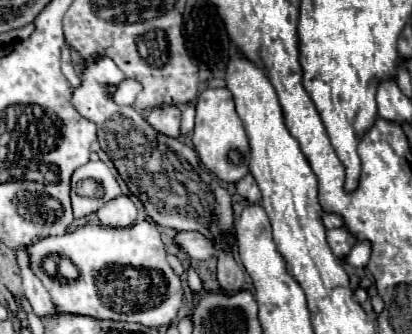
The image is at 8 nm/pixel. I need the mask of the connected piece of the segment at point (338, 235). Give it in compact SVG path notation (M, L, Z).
M333 228L333 230L327 230L327 242L329 242L333 254L339 260L343 260L349 254L349 250L353 248L355 238L345 228Z

